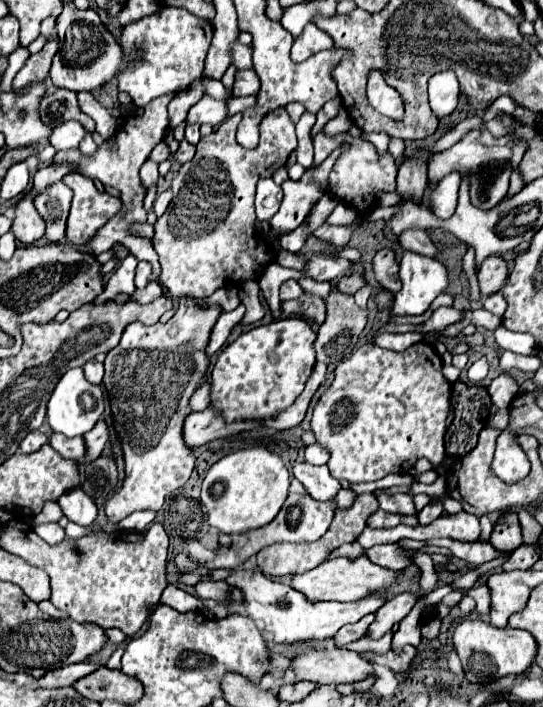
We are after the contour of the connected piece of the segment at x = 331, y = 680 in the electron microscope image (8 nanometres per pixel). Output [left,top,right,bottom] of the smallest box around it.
[290,648,374,684]

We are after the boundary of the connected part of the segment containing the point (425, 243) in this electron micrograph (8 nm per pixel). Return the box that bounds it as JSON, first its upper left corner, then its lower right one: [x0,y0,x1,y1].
[400,228,438,256]

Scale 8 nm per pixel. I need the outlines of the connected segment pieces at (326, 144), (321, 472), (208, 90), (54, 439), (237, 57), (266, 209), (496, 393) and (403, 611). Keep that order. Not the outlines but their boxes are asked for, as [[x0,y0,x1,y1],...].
[[314,132,350,164],[294,466,342,500],[202,78,232,99],[50,434,86,460],[232,42,254,70],[256,180,282,220],[488,372,520,408],[366,592,418,638]]

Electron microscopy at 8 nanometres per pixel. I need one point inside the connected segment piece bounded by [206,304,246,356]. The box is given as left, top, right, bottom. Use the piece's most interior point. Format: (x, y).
(224, 324)

